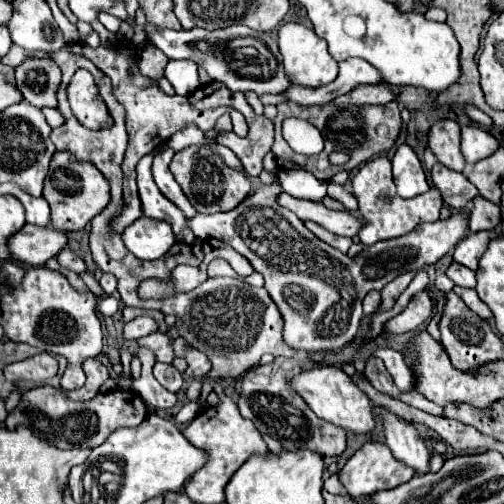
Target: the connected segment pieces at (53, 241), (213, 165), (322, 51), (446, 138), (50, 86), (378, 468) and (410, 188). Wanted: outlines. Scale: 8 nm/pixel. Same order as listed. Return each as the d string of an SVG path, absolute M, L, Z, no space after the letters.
M29 223L23 229L19 229L19 233L13 233L11 237L7 237L11 259L31 267L39 267L47 263L65 245L67 245L67 237L63 231L57 231L51 227L43 229Z
M189 147L189 149L175 153L175 157L171 161L171 173L197 211L231 211L251 191L251 183L249 183L247 175L229 169L221 161L221 157L213 155L207 147L201 147L201 149Z
M285 23L279 27L279 51L283 55L283 65L287 75L295 85L303 87L321 87L331 83L337 77L337 61L329 55L327 43L309 27L301 23Z
M441 119L429 129L429 149L433 151L439 163L455 171L465 169L459 139L461 139L461 127L453 119Z
M27 57L23 65L15 67L17 89L25 101L35 107L57 107L55 91L61 83L61 71L53 59Z
M365 443L339 471L339 479L351 497L393 489L407 483L413 475L415 471L399 463L391 449L381 443Z
M407 143L397 147L391 163L393 163L393 179L397 185L399 197L409 199L409 197L421 195L429 189L423 165Z

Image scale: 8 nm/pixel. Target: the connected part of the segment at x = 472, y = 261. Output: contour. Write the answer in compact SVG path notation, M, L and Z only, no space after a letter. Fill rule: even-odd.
M479 231L479 233L471 233L467 235L461 243L457 243L453 259L469 269L477 269L481 255L485 253L489 241L493 241L497 237L495 231Z

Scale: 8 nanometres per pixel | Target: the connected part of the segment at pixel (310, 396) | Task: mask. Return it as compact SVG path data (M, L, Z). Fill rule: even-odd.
M315 367L303 371L301 375L293 377L293 389L305 399L305 403L313 409L315 415L321 419L353 433L371 433L375 429L375 417L371 411L369 397L357 387L357 383L339 367Z

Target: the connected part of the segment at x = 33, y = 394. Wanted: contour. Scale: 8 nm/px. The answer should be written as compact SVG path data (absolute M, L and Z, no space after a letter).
M41 385L27 391L21 397L19 407L9 413L5 427L13 431L17 425L29 427L37 437L49 441L59 449L73 449L73 447L97 447L101 445L115 429L119 427L137 427L147 417L147 407L135 391L127 389L111 389L103 395L93 397L91 401L71 401L59 389L51 385Z

